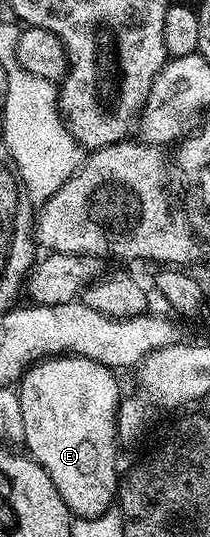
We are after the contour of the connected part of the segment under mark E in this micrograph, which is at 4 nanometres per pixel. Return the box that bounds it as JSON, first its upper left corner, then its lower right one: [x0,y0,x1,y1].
[17,355,121,518]

